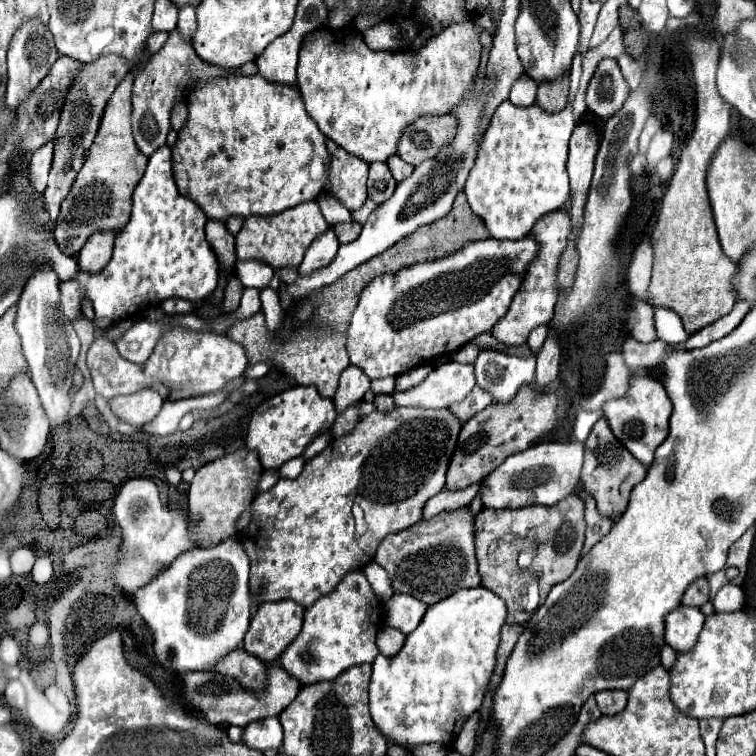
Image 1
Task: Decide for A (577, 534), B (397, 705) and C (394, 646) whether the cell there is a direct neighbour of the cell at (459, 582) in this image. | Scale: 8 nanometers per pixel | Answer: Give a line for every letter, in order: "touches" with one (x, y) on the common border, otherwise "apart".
A: touches (474, 552)
B: touches (453, 593)
C: apart

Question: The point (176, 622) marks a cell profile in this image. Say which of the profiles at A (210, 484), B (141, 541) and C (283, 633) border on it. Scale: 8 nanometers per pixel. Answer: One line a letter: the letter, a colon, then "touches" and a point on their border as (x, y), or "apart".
A: touches (216, 544)
B: touches (162, 569)
C: touches (247, 629)

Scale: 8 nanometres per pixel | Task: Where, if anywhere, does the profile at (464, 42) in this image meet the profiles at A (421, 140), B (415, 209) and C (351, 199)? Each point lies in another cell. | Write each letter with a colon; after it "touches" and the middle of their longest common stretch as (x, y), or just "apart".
A: touches (413, 122)
B: touches (465, 91)
C: touches (353, 155)

